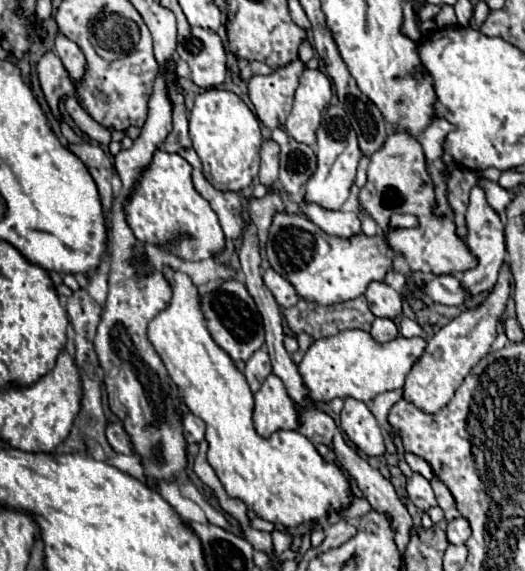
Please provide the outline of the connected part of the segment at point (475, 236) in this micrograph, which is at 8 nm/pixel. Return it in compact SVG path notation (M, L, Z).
M472 187L470 191L470 205L468 205L468 211L466 211L466 223L468 223L468 249L474 257L478 257L478 265L474 269L466 269L462 273L462 289L468 293L468 295L478 295L482 291L488 291L492 289L492 285L496 283L496 277L498 277L498 271L500 271L500 265L504 263L506 259L506 241L504 241L504 225L500 221L500 215L488 205L486 201L486 195L484 195L484 189L482 187Z

